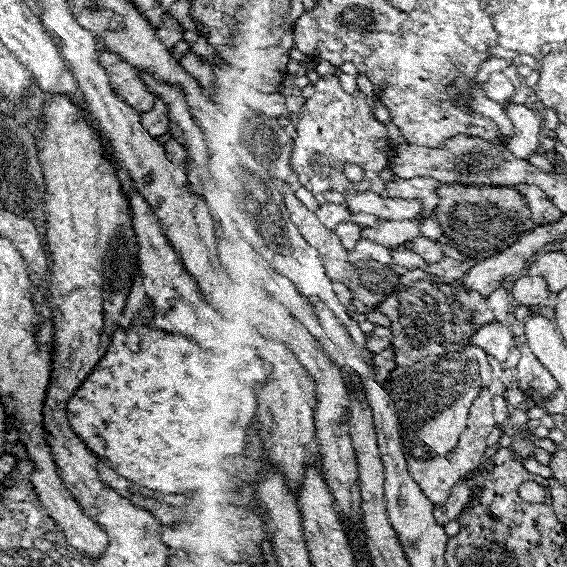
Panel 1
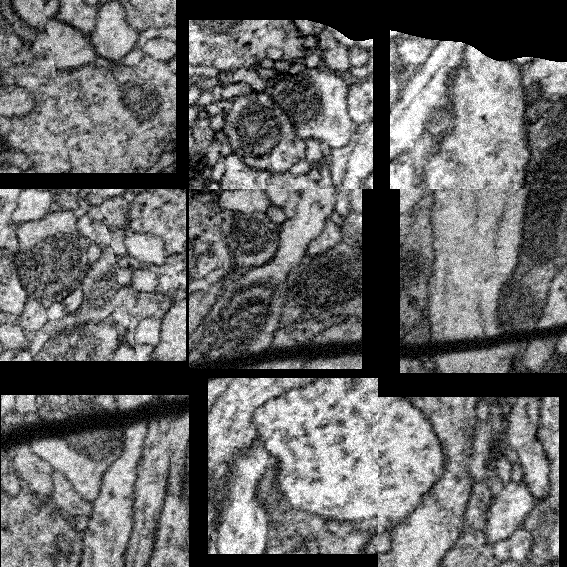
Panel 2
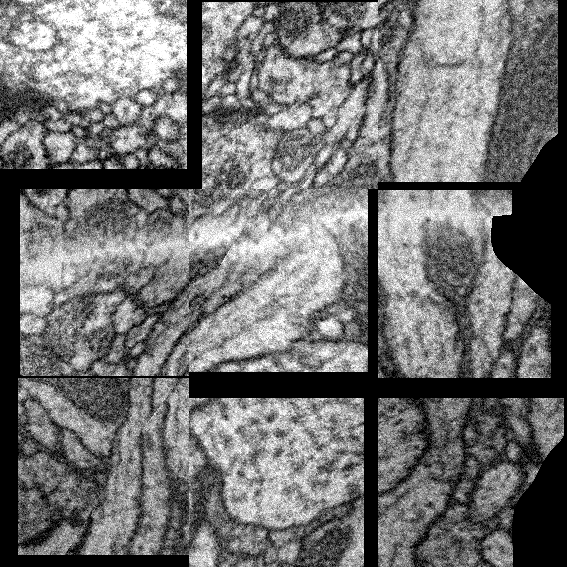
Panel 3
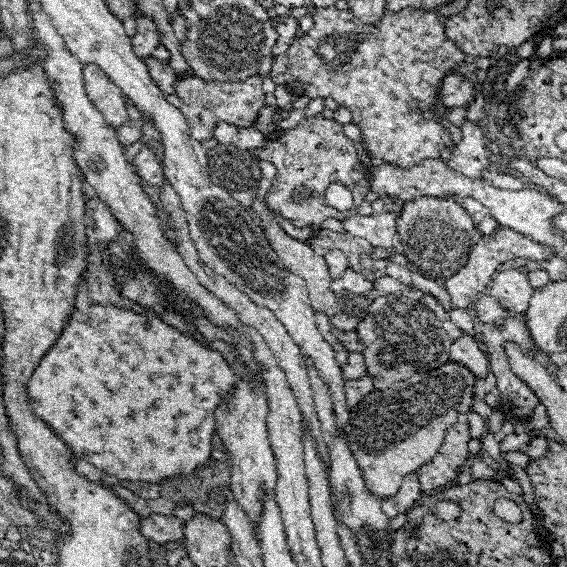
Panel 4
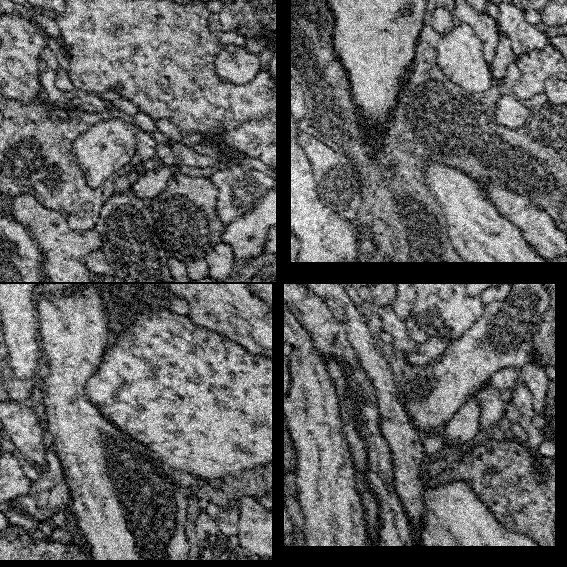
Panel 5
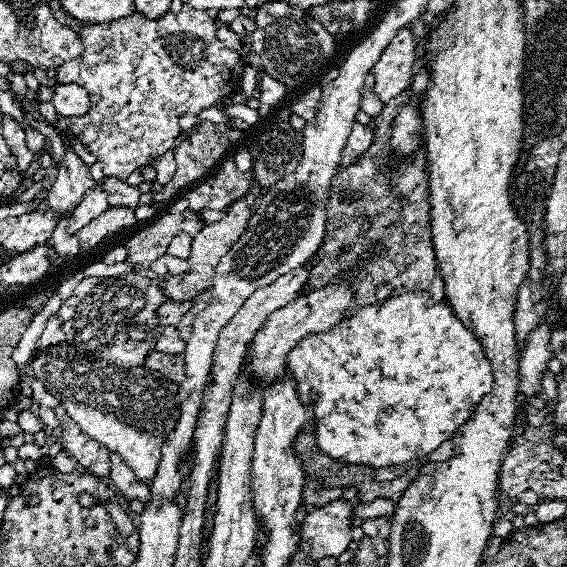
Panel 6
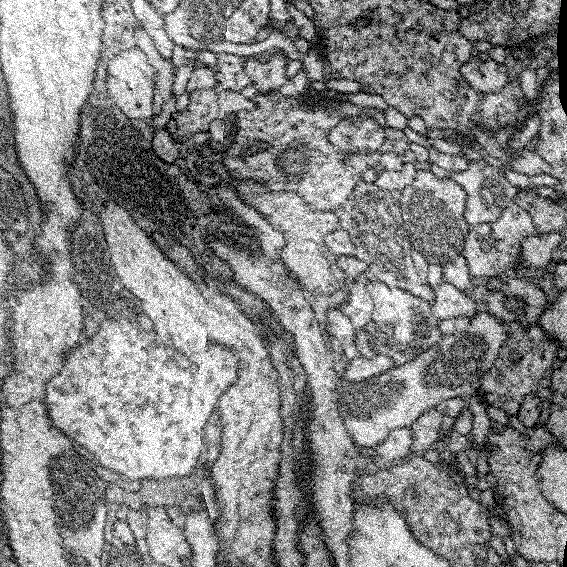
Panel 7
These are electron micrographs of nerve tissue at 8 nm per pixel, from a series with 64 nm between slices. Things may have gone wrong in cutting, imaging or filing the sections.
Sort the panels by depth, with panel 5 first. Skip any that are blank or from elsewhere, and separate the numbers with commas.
5, 7, 3, 2, 6, 4, 1

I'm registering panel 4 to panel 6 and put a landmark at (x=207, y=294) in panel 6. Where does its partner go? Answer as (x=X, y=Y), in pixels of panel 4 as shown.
(x=320, y=321)

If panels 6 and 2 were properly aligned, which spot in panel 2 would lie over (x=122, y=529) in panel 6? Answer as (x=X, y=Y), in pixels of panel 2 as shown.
(x=64, y=556)

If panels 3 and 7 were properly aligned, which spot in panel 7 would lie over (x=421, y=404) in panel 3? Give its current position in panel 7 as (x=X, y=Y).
(x=61, y=340)

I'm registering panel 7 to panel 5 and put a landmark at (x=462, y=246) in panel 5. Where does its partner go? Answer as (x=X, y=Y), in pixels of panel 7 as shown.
(x=123, y=277)

